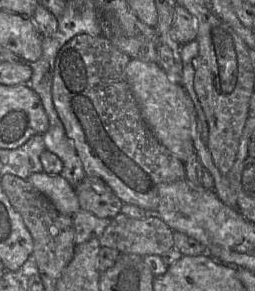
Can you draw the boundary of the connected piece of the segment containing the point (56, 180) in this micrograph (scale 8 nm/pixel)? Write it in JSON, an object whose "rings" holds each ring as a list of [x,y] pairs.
{"rings":[[[33,173],[27,181],[44,194],[60,213],[73,216],[81,210],[75,187],[61,175]]]}

